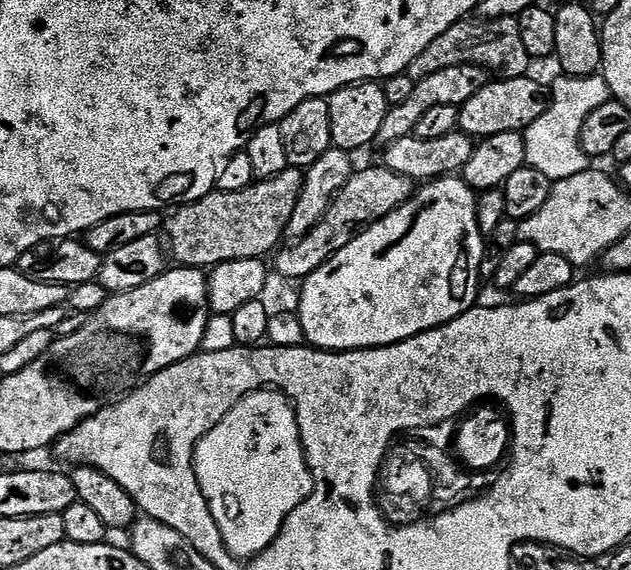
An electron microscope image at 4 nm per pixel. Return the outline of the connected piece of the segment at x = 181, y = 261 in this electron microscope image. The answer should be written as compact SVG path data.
M289 166L284 173L271 179L257 180L248 189L240 189L236 193L215 189L203 199L177 208L171 214L174 216L171 219L169 216L164 223L164 243L169 258L180 267L213 269L228 261L269 256L283 242L303 185L303 172Z

